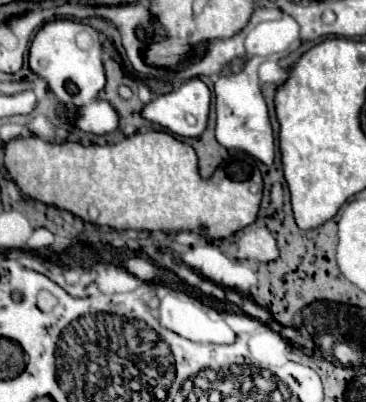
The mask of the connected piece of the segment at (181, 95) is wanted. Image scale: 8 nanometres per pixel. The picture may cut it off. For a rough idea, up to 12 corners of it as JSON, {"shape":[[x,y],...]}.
{"shape":[[200,78],[156,96],[142,116],[196,138],[206,130],[210,88]]}

